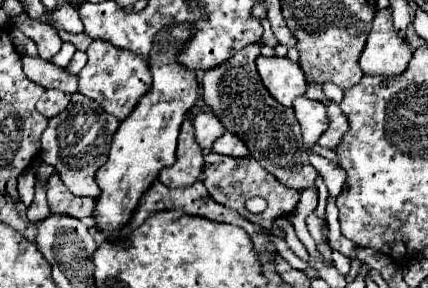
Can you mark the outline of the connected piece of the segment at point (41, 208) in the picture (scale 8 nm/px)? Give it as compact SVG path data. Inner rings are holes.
M36 182L36 196L32 206L28 208L28 220L32 224L38 224L42 218L48 218L48 216L50 216L50 208L46 202L46 184Z

